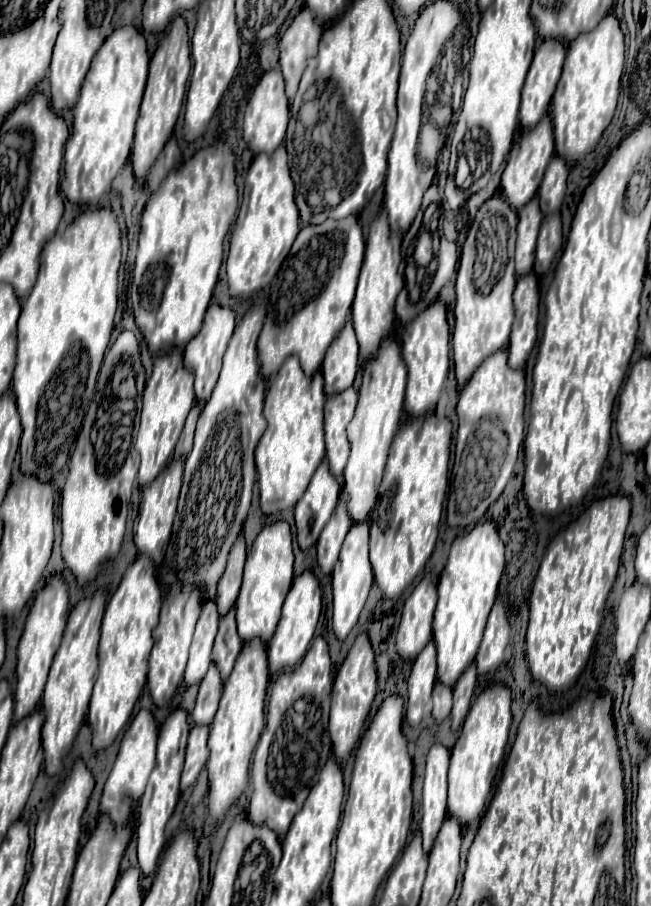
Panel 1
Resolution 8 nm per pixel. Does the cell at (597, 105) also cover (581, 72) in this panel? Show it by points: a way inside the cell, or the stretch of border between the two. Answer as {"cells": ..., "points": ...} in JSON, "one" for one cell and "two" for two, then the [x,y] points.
{"cells":"one","points":[[594,89]]}

